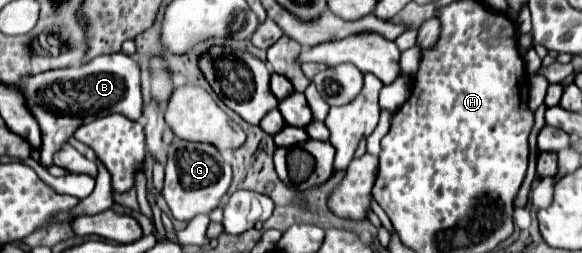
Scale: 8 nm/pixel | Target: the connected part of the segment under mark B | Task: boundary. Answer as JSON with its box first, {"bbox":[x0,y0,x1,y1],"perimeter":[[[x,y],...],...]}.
{"bbox":[16,53,142,169],"perimeter":[[[124,53],[96,57],[78,67],[52,69],[38,75],[24,75],[16,85],[26,99],[26,105],[42,131],[40,163],[44,169],[52,165],[54,153],[74,135],[80,125],[90,123],[108,113],[122,113],[136,121],[142,115],[140,69],[134,59]]]}

